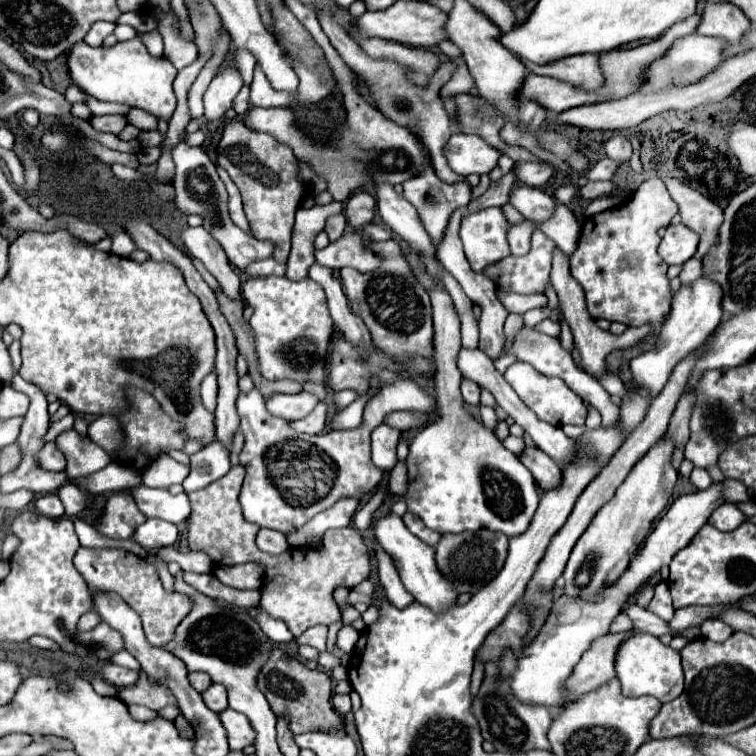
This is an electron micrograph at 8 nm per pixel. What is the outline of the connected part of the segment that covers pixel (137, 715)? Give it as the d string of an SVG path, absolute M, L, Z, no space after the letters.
M129 705L128 710L130 715L138 721L149 721L158 716L158 713L143 705Z

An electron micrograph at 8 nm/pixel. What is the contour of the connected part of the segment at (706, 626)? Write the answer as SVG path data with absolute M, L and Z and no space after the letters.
M715 619L715 621L707 621L707 623L703 623L701 633L703 633L703 637L713 639L713 641L725 641L727 637L731 637L733 629L731 629L725 621Z

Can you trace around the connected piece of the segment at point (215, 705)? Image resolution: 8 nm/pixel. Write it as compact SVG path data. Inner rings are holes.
M213 683L207 691L203 691L203 701L211 711L225 711L227 709L227 691L223 689L223 685Z

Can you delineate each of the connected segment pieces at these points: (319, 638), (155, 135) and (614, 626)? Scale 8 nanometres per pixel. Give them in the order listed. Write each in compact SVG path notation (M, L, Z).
M317 625L317 627L307 629L307 631L297 639L297 643L299 643L299 645L311 645L311 647L315 647L317 651L327 651L327 627Z
M158 130L141 131L138 136L138 139L143 145L143 147L159 146L163 141L163 138Z
M619 613L619 615L615 617L615 621L611 623L611 627L609 627L609 633L621 633L621 631L627 631L627 629L631 629L631 627L633 627L633 623L627 621L625 613Z

